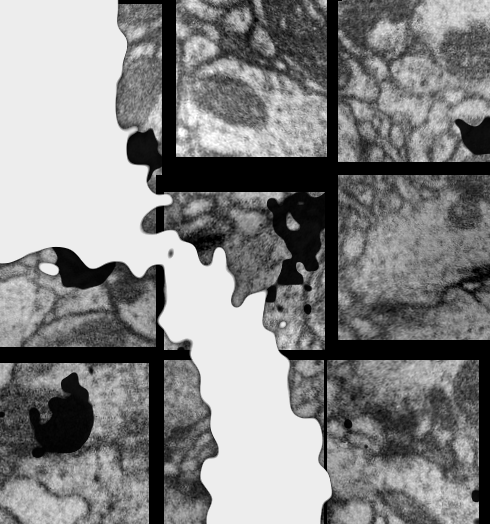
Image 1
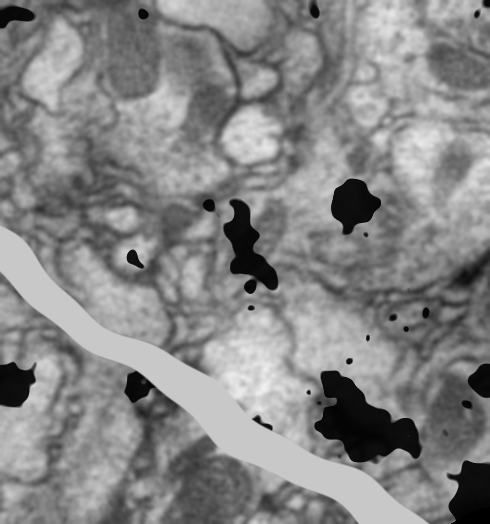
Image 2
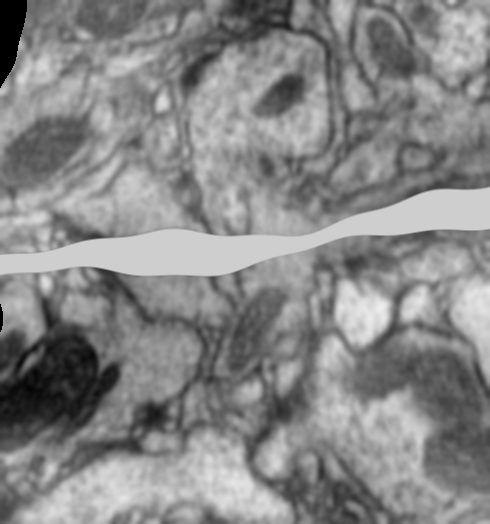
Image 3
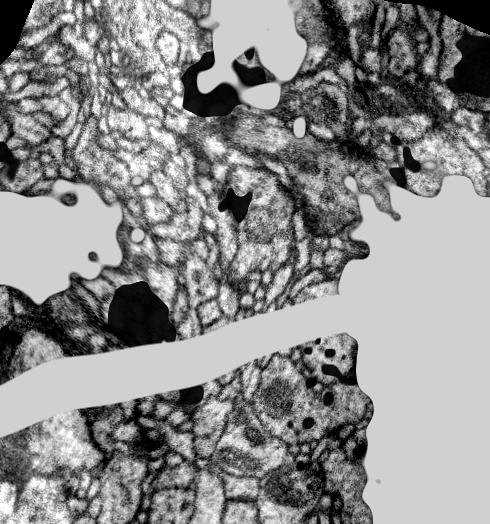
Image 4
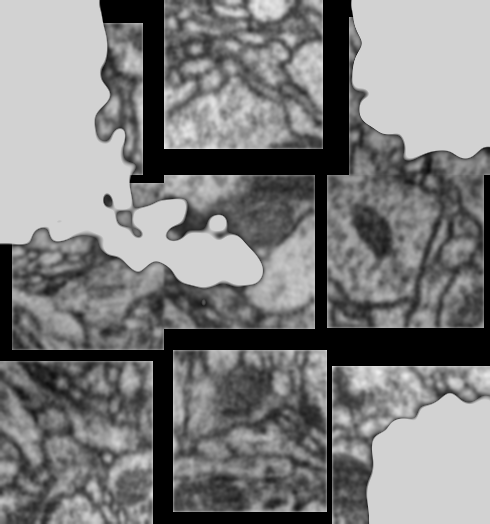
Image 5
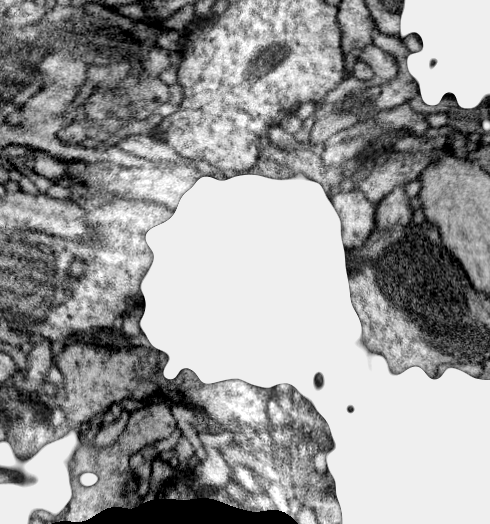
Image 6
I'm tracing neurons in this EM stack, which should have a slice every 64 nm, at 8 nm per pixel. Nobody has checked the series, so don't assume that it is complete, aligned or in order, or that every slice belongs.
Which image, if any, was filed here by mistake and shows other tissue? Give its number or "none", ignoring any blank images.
4

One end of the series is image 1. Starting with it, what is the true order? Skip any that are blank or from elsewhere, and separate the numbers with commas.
1, 2, 3, 5, 6

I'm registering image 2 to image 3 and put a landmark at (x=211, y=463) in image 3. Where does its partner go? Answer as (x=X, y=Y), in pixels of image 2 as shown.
(x=132, y=325)

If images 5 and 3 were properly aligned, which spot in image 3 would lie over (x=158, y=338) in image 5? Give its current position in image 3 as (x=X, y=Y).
(x=185, y=148)

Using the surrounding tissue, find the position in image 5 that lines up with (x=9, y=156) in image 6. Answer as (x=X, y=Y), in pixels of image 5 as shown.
(x=24, y=282)

